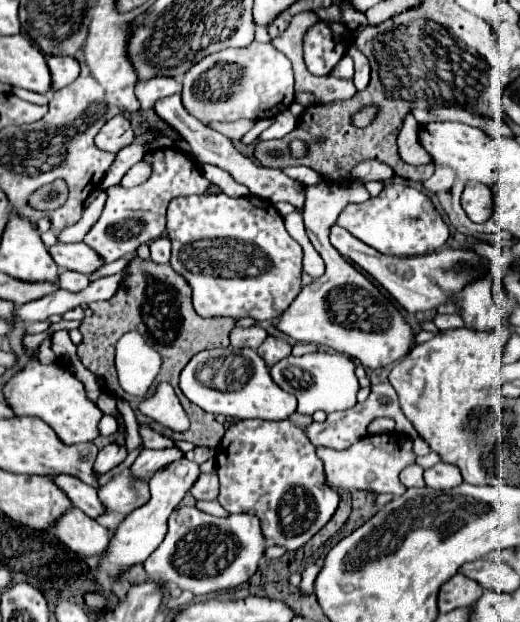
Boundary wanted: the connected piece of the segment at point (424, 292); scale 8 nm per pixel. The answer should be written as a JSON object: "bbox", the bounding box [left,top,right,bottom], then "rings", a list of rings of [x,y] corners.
{"bbox":[330,224,484,312],"rings":[[[336,224],[332,226],[330,242],[344,258],[350,258],[362,270],[366,270],[372,278],[376,278],[408,312],[426,312],[426,310],[438,308],[452,294],[460,292],[468,282],[480,278],[480,274],[484,272],[484,260],[478,258],[476,254],[472,254],[470,250],[444,248],[440,252],[432,252],[426,256],[408,256],[408,258],[386,256],[386,254],[380,254],[378,250],[366,246],[364,242],[354,238],[348,230],[344,230]]]}

